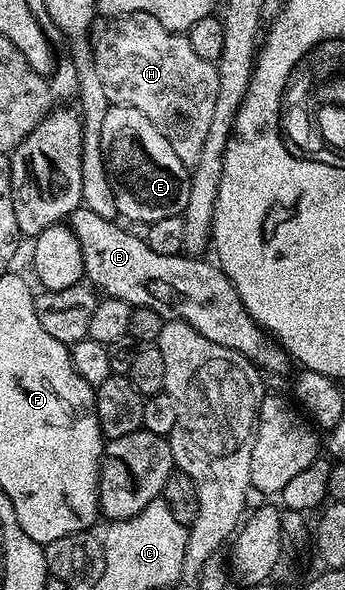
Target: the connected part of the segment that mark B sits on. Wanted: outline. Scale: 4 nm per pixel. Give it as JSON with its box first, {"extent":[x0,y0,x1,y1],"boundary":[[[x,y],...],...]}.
{"extent":[69,205,289,372],"boundary":[[[82,205],[69,216],[70,229],[81,245],[83,273],[92,288],[103,290],[106,298],[125,301],[132,309],[153,309],[153,313],[165,321],[182,319],[193,325],[197,333],[209,337],[209,341],[217,341],[217,345],[225,345],[225,349],[240,351],[264,372],[286,369],[289,364],[287,352],[272,345],[267,332],[249,317],[233,281],[229,281],[218,265],[186,253],[157,253],[142,234],[134,235],[119,225],[116,220],[97,217],[93,209]]]}

